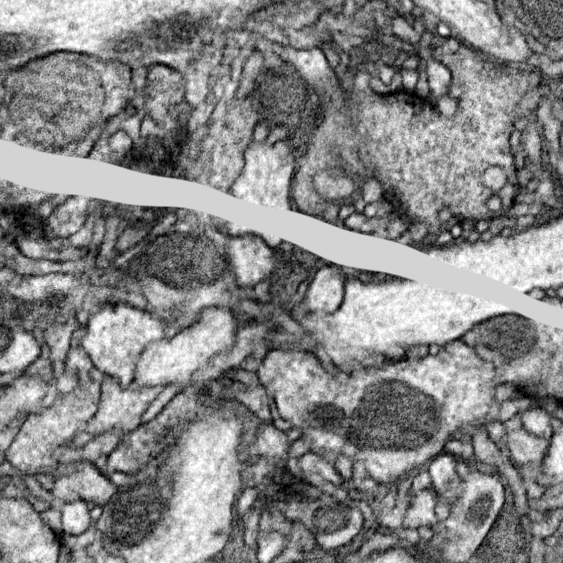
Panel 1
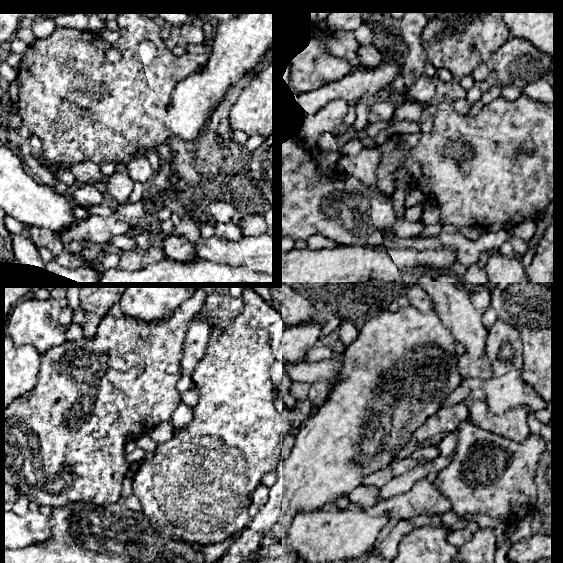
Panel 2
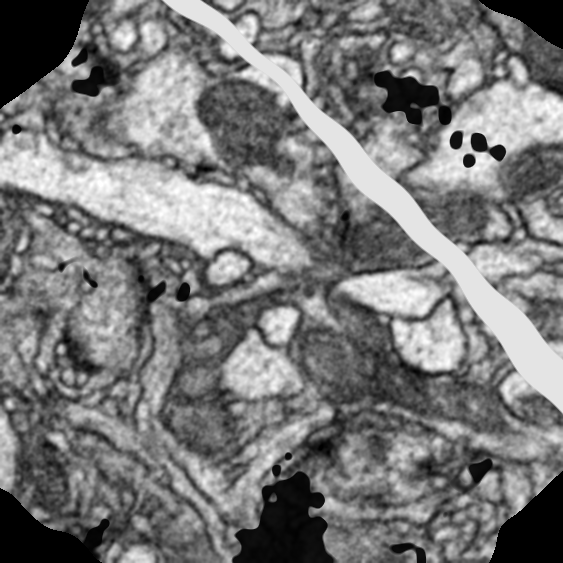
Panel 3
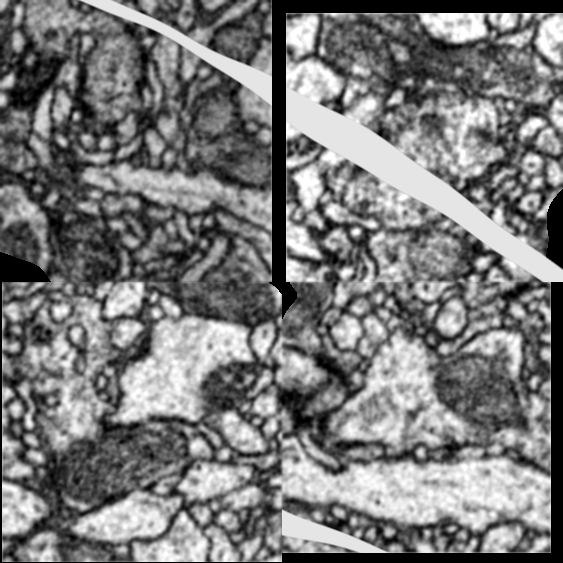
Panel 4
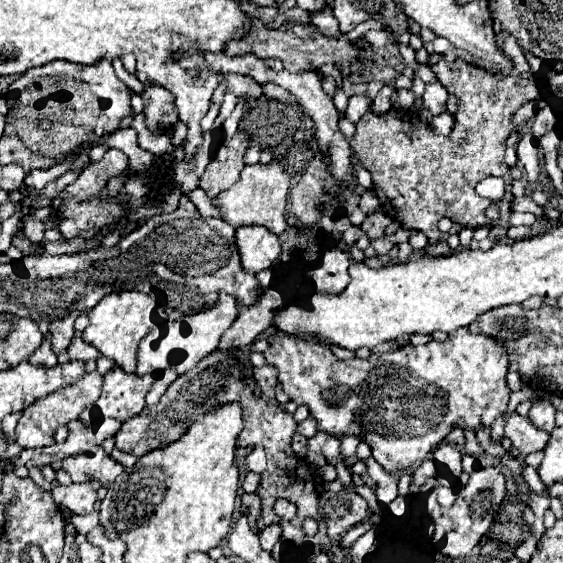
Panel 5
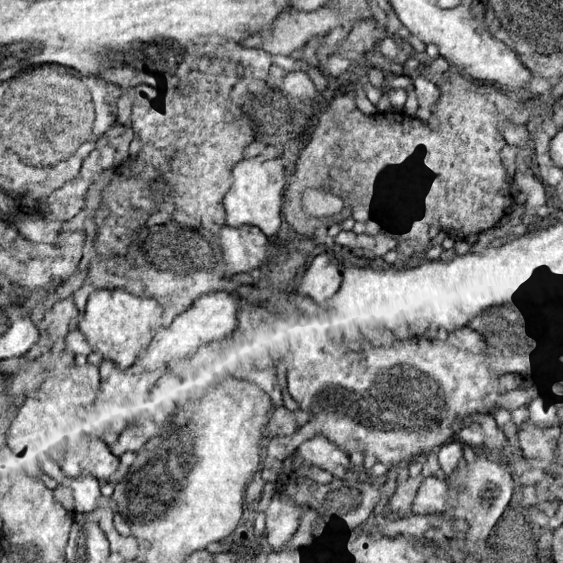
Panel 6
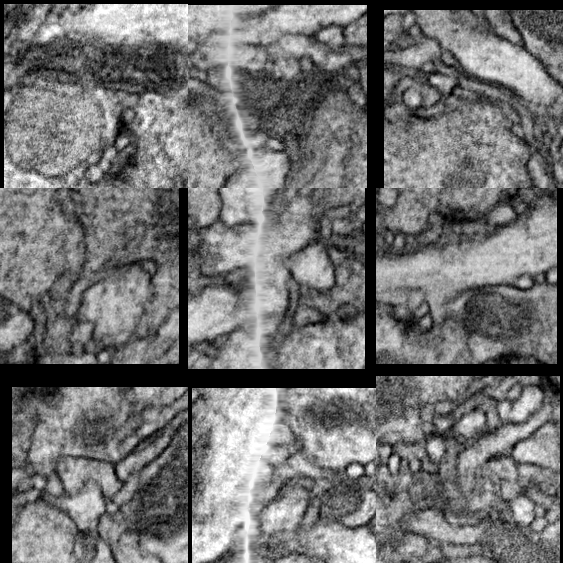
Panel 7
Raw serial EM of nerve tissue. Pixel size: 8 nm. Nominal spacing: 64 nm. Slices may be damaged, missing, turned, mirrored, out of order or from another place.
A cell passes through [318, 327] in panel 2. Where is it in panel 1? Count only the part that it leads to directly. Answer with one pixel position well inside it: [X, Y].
[271, 543]

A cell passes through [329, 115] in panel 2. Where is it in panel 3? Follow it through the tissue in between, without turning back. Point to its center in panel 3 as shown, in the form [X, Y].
[122, 38]

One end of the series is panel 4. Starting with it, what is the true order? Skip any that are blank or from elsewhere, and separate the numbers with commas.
4, 3, 5, 1, 6, 7, 2

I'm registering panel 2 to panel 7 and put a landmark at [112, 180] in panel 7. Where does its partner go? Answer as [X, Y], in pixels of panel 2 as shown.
[151, 420]

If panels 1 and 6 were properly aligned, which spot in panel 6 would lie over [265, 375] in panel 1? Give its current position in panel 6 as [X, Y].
[275, 351]

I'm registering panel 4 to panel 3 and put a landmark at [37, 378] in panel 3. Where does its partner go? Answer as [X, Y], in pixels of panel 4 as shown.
[60, 152]

